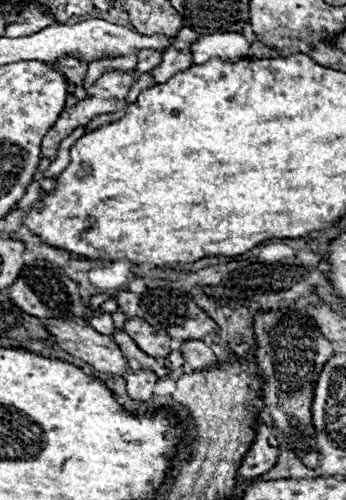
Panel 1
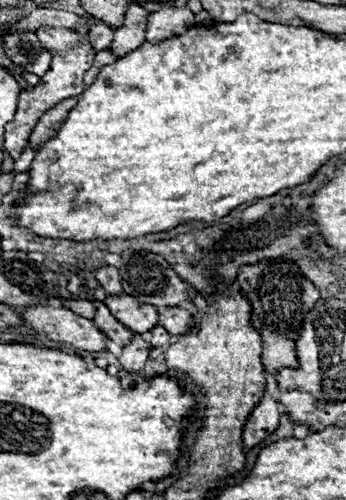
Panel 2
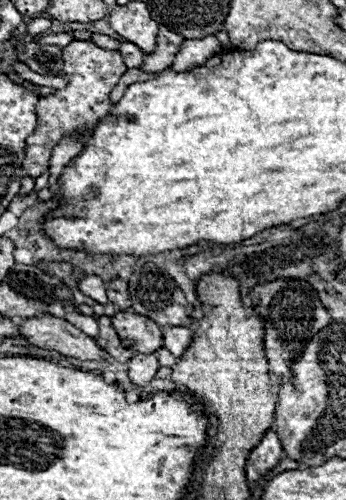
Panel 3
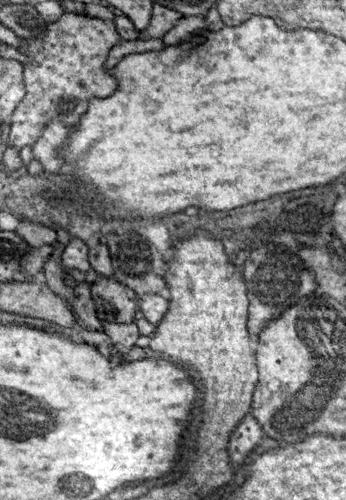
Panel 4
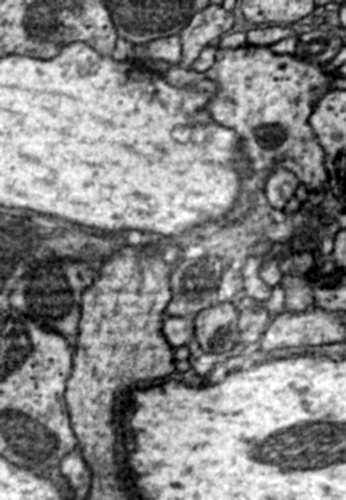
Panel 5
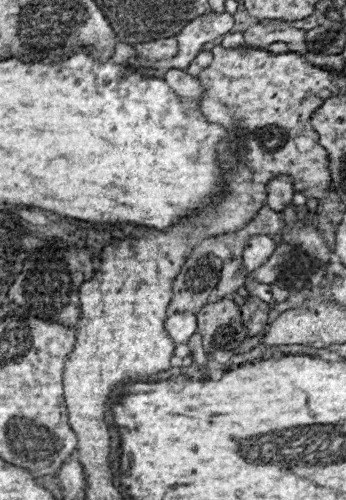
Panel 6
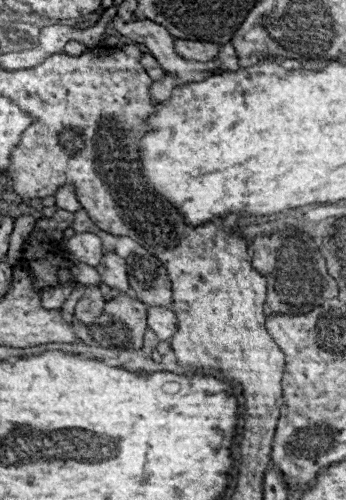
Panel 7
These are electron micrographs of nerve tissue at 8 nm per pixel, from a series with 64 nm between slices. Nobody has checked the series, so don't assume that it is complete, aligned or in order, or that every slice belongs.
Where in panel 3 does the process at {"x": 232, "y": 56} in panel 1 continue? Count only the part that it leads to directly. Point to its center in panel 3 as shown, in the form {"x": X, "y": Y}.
{"x": 194, "y": 52}

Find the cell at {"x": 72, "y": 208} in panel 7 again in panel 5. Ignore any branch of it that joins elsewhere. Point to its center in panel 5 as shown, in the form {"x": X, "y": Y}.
{"x": 279, "y": 188}

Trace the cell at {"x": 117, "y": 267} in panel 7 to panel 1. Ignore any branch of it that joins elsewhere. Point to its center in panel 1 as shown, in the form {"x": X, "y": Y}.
{"x": 128, "y": 302}

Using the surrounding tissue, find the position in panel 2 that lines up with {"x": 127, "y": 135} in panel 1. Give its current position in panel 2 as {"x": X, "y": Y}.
{"x": 87, "y": 117}

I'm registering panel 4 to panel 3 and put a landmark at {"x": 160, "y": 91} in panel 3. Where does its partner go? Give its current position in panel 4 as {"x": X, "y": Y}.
{"x": 149, "y": 63}

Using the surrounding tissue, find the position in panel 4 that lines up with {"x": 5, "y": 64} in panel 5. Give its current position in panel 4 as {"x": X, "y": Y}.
{"x": 329, "y": 41}

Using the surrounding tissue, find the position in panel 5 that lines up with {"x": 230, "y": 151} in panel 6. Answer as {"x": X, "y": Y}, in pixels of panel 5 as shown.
{"x": 230, "y": 151}

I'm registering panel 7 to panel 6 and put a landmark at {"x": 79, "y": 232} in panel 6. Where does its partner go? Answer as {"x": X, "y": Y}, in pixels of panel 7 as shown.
{"x": 266, "y": 232}

